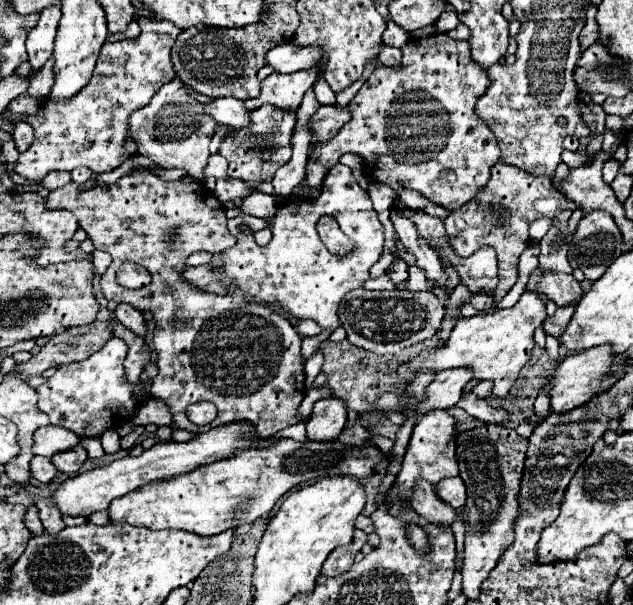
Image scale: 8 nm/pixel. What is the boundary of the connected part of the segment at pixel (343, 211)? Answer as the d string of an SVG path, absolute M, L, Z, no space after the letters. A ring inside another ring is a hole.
M340 163L330 167L322 185L322 193L316 201L300 201L290 197L288 203L278 205L278 213L272 223L252 215L238 215L228 219L228 229L238 239L236 247L228 249L228 255L224 255L228 279L234 283L234 287L252 295L260 303L284 307L296 319L312 319L324 331L334 331L340 327L336 315L340 299L348 291L362 287L362 283L368 279L370 267L380 259L384 243L384 229L368 193L352 177L352 169ZM324 215L332 215L344 234L356 243L356 249L348 257L332 255L320 243L316 223ZM242 225L246 225L250 231L270 227L270 243L264 247L254 245L254 235L242 233Z

